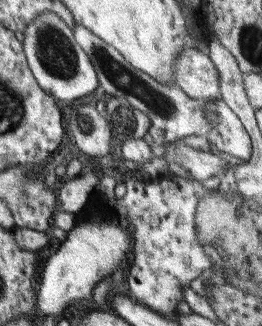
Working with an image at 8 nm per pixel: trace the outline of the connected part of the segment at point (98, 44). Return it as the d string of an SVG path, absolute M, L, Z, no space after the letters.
M76 24L71 28L76 41L81 45L99 77L100 85L107 94L124 98L133 108L147 115L151 125L149 134L154 138L155 144L169 144L185 136L205 136L209 133L210 122L205 118L205 111L200 101L191 98L179 86L170 82L157 82L146 72L135 68L125 60L121 53L110 44L103 42L84 26Z

